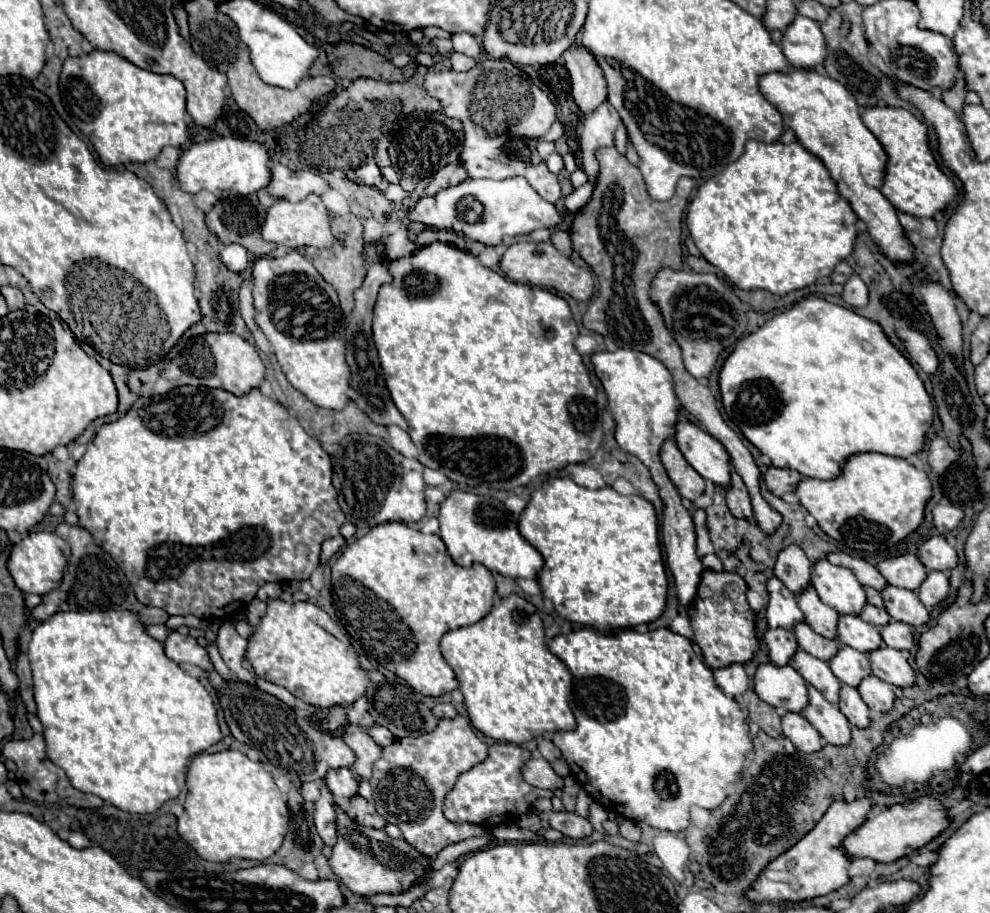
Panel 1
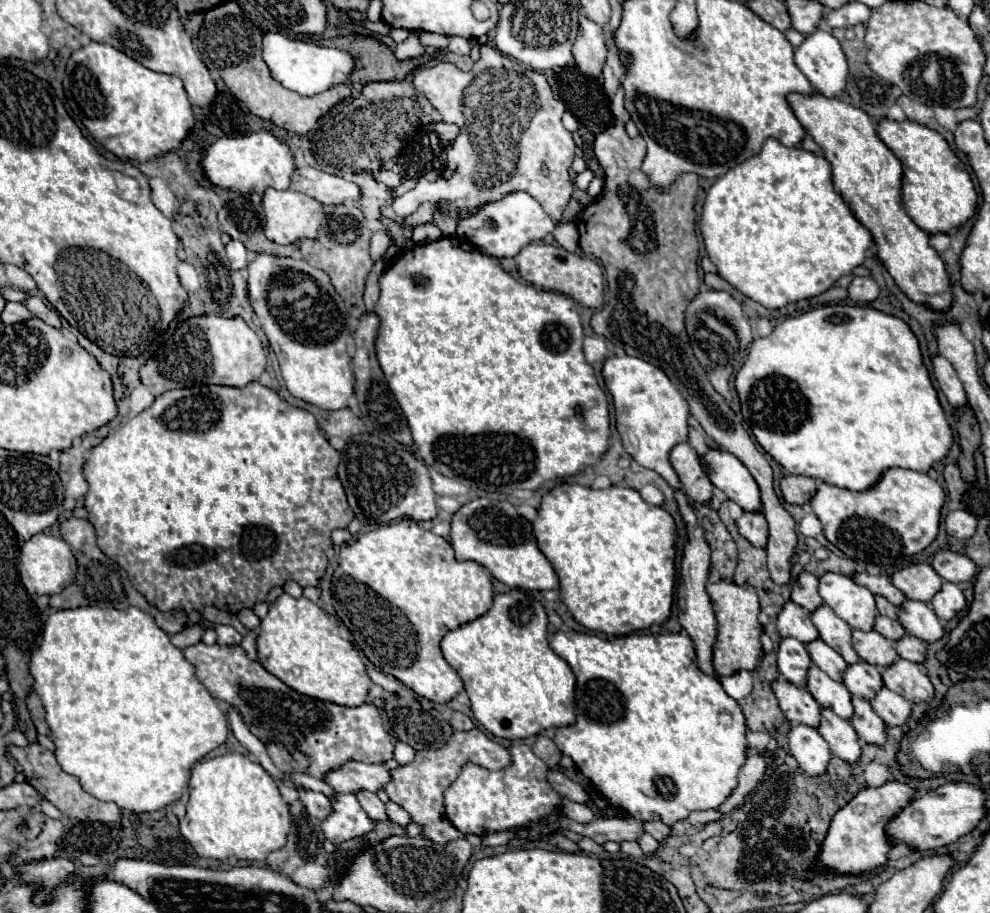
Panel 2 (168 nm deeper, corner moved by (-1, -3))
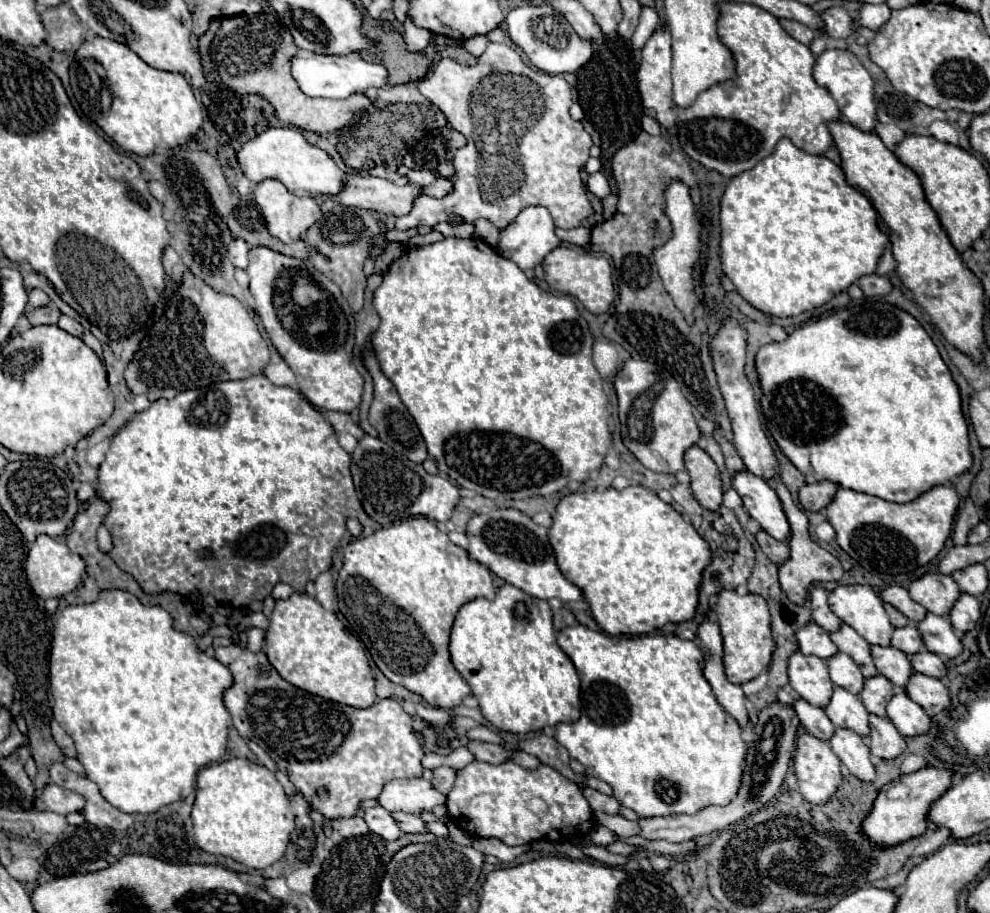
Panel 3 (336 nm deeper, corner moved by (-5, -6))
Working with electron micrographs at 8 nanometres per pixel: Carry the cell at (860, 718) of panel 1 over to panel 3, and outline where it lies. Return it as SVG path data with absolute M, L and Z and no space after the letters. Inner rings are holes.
M870 713L868 721L870 721L868 741L870 741L870 753L874 757L894 759L900 753L904 753L906 741L896 731L896 727L894 727L894 723L890 719L884 719L884 717L878 717L878 715Z

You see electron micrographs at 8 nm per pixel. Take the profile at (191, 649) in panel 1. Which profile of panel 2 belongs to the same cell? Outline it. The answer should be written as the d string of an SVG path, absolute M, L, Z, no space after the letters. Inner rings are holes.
M200 642L186 648L184 656L196 666L196 676L206 686L206 690L234 710L240 710L242 720L246 726L250 726L250 732L256 734L264 744L278 740L288 750L296 748L300 754L304 754L310 760L306 772L308 776L324 780L330 770L336 770L350 760L364 764L384 764L394 758L392 736L384 728L380 708L374 704L348 708L304 696L286 686L274 674L266 672L258 660L248 658L244 648L238 644L208 646Z

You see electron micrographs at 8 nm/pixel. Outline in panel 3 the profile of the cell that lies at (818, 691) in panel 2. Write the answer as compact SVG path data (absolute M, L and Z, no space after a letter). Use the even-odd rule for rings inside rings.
M834 687L834 693L832 693L828 705L824 707L824 711L836 727L848 727L862 737L866 737L870 731L868 711L860 703L860 697L852 695L850 691L846 691L842 687Z

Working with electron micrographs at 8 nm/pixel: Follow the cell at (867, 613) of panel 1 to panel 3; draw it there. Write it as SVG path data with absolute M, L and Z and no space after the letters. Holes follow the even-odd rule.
M912 623L906 625L906 627L898 627L898 629L894 629L894 633L892 633L892 647L900 649L900 651L904 651L904 653L908 653L908 655L920 651L922 645L924 645L924 643L922 643L922 639L920 639L920 633L916 631L916 625L912 625Z

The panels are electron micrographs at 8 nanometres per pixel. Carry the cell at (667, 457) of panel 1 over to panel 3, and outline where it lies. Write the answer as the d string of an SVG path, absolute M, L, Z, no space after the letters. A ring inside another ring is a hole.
M692 445L684 453L684 463L692 479L690 485L694 497L704 509L716 511L722 505L722 481L716 463L710 459L710 455L704 449L696 445Z

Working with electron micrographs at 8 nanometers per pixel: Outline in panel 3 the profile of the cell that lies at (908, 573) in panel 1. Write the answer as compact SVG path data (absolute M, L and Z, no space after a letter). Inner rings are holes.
M926 573L910 583L908 593L930 613L948 615L952 603L956 601L956 595L960 595L960 589L950 575Z

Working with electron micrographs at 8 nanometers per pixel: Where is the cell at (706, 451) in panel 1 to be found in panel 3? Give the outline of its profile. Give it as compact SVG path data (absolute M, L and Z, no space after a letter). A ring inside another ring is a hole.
M738 471L732 477L732 489L738 491L746 511L760 523L766 533L780 541L788 541L790 527L780 499L768 481L752 475L750 471Z

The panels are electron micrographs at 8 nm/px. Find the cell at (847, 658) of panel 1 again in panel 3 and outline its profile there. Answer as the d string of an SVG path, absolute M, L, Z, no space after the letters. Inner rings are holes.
M874 675L864 681L860 699L870 713L874 713L878 717L886 717L884 707L888 703L888 699L892 699L892 695L894 695L894 685L884 675Z

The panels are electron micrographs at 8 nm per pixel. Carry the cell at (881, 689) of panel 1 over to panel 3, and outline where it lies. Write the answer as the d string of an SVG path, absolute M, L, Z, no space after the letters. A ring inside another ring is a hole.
M896 691L896 695L886 705L886 713L904 737L926 733L930 727L930 717L904 691Z

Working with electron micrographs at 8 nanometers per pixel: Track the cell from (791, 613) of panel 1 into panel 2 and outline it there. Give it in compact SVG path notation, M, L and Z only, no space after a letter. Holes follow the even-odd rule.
M788 602L780 612L778 634L782 638L796 638L802 644L810 644L812 640L820 638L820 634L816 632L816 626L810 620L810 612L806 612L794 602Z

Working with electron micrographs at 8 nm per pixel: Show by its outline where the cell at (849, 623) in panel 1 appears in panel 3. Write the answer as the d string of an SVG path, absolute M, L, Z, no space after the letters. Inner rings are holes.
M872 645L870 651L872 651L872 659L874 659L874 665L876 665L878 673L884 675L886 679L890 679L894 685L904 687L908 677L912 675L910 657L896 647Z

